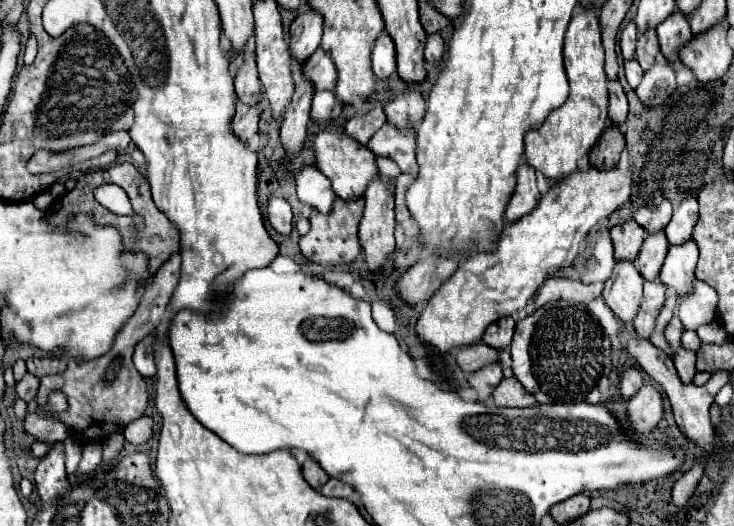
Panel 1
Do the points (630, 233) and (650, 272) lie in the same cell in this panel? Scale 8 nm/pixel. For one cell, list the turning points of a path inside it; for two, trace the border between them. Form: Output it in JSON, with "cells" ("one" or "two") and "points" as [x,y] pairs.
{"cells":"two","points":[[634,263],[636,261],[636,258],[638,257],[638,254],[640,253],[642,244],[646,239],[647,233]]}

